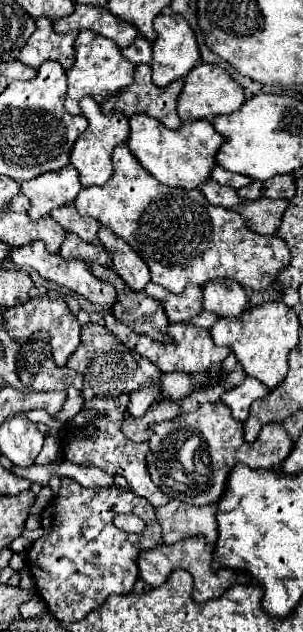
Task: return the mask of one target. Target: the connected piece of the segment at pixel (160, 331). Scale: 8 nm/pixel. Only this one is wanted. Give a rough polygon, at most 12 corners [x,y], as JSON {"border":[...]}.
{"border":[[92,263],[98,279],[114,285],[112,315],[140,335],[168,343],[160,303],[132,291],[108,267]]}

